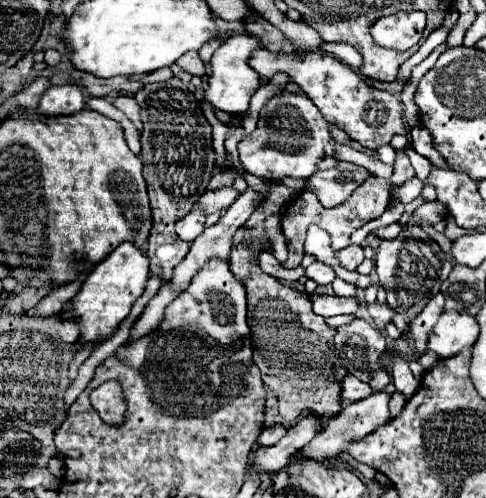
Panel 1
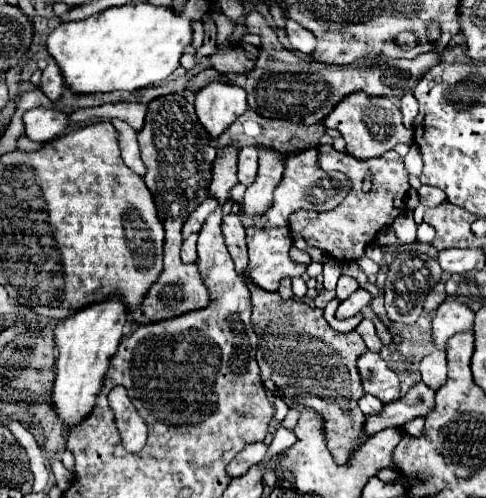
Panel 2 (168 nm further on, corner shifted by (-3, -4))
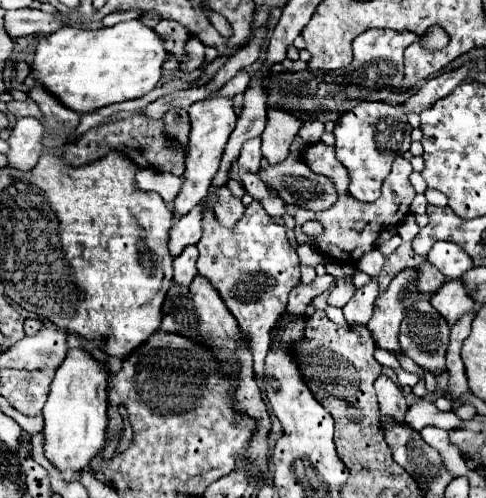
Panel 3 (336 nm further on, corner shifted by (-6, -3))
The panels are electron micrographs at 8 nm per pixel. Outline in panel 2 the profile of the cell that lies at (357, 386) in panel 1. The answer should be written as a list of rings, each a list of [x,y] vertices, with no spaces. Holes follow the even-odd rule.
[[[364,395],[360,401],[358,401],[358,405],[360,405],[360,409],[362,409],[362,413],[378,413],[380,409],[382,409],[382,401],[380,399],[376,399],[376,397],[372,397],[372,395]]]

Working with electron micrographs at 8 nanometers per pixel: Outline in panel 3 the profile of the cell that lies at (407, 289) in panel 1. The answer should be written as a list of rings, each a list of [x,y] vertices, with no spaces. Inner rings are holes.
[[[413,268],[403,270],[391,280],[387,292],[375,300],[373,316],[367,322],[367,328],[371,330],[379,348],[395,356],[401,354],[401,346],[397,340],[399,324],[405,316],[405,310],[413,306],[419,298],[421,294],[417,290],[417,272]]]

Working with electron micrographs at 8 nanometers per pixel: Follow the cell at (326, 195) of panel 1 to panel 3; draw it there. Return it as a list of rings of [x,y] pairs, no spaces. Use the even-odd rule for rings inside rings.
[[[287,156],[279,166],[261,168],[259,178],[273,188],[285,204],[297,204],[313,212],[327,210],[337,200],[331,180],[313,174],[297,156]]]

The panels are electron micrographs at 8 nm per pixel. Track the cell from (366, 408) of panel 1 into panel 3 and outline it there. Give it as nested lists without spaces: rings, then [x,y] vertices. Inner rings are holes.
[[[419,400],[407,410],[407,424],[415,430],[423,430],[425,426],[435,426],[443,430],[459,430],[463,422],[455,416],[455,412],[443,412],[433,402]]]

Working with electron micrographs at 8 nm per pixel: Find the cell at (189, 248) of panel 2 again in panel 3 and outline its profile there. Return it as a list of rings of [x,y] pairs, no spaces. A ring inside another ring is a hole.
[[[187,246],[183,250],[181,256],[177,256],[173,260],[173,268],[175,268],[175,282],[179,286],[189,286],[191,284],[191,278],[197,276],[197,246]]]

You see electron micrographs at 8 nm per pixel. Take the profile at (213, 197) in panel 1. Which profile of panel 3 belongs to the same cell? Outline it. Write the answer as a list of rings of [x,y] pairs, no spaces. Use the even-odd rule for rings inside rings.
[[[199,204],[187,216],[173,222],[169,230],[169,252],[171,256],[179,256],[187,246],[197,244],[201,238],[201,212],[203,206]]]

